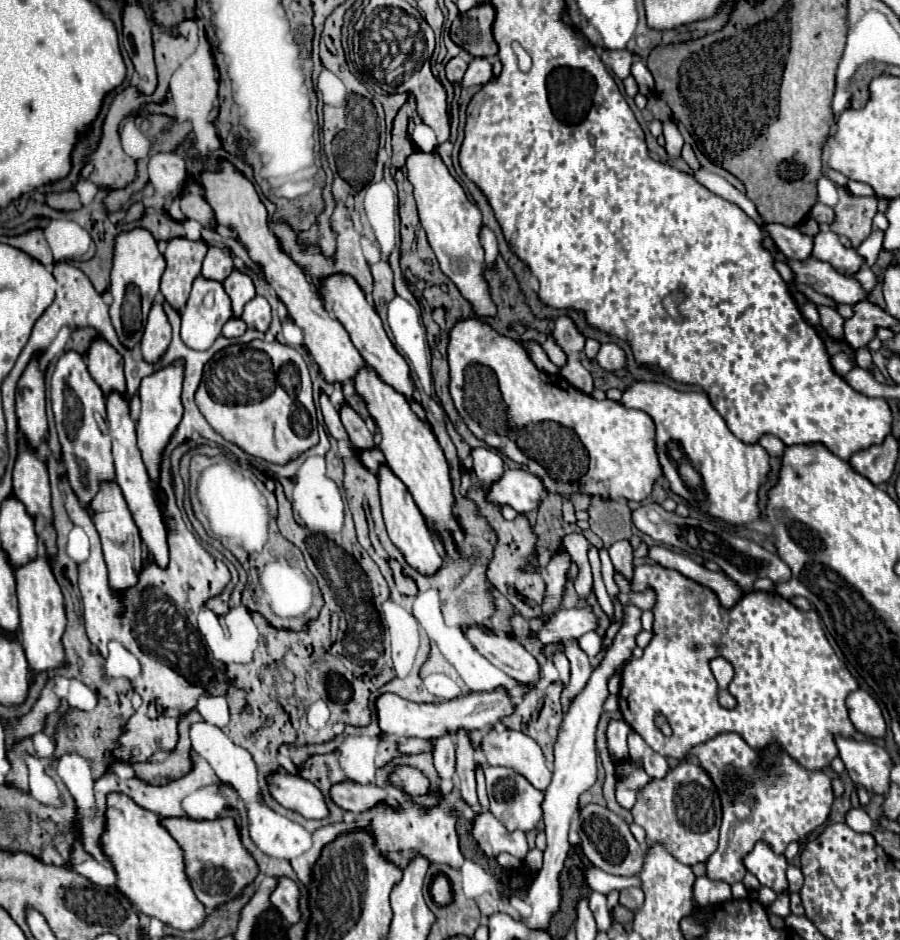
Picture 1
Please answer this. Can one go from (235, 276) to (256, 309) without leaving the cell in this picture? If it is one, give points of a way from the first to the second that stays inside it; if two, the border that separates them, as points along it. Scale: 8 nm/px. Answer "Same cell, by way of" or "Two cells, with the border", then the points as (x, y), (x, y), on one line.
Two cells, with the border (241, 319), (244, 307), (247, 305), (247, 302), (250, 302), (253, 298), (255, 298), (256, 295)

